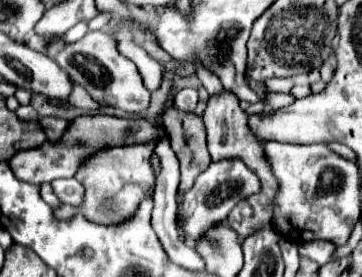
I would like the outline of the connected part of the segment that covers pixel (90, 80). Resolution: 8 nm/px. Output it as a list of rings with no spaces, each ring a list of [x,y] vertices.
[[[87,32],[79,42],[65,46],[55,56],[55,62],[69,74],[73,82],[81,84],[93,96],[93,100],[103,106],[121,108],[129,114],[139,114],[149,108],[151,92],[143,86],[137,66],[119,54],[117,42],[113,42],[113,36],[105,32]]]

